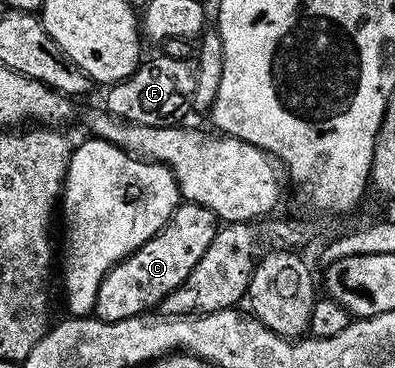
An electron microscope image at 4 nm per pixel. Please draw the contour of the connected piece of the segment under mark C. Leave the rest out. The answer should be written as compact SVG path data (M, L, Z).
M186 202L179 205L170 217L166 227L152 240L148 240L135 254L117 262L100 280L96 292L96 304L92 311L93 317L102 322L128 320L153 311L168 292L172 292L200 264L200 256L208 252L208 244L212 244L212 236L218 230L219 219L208 208Z

